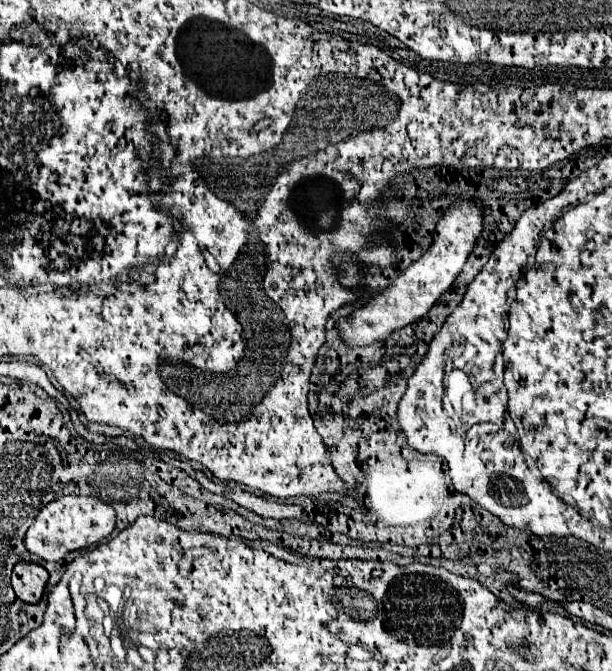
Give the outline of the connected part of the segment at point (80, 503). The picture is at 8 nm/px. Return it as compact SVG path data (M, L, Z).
M83 495L59 497L41 509L35 523L27 531L25 545L31 553L39 555L45 561L59 561L71 551L97 545L101 539L109 537L115 529L115 521L117 521L115 509L97 497L83 497Z

